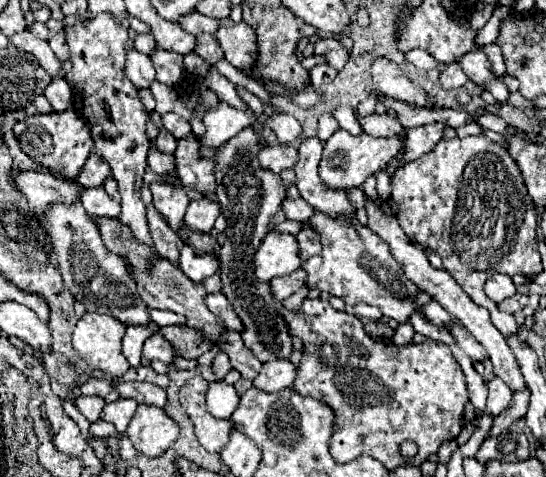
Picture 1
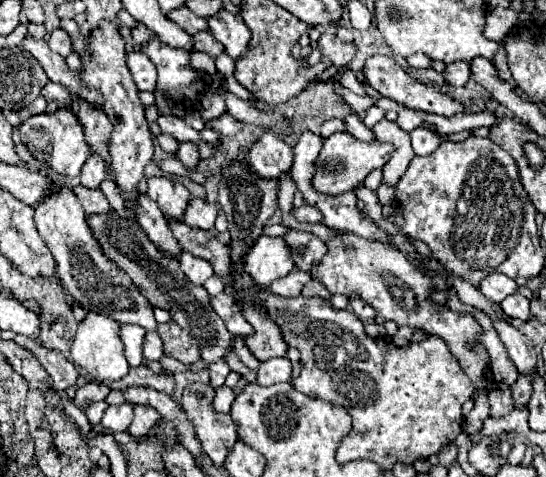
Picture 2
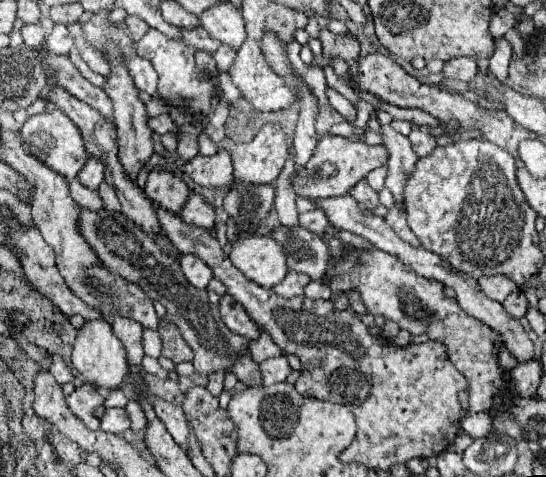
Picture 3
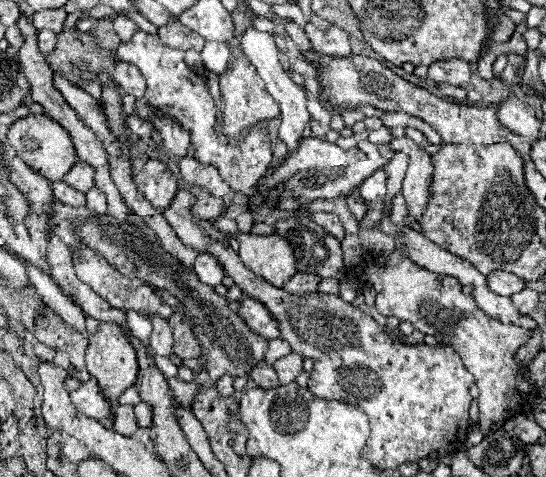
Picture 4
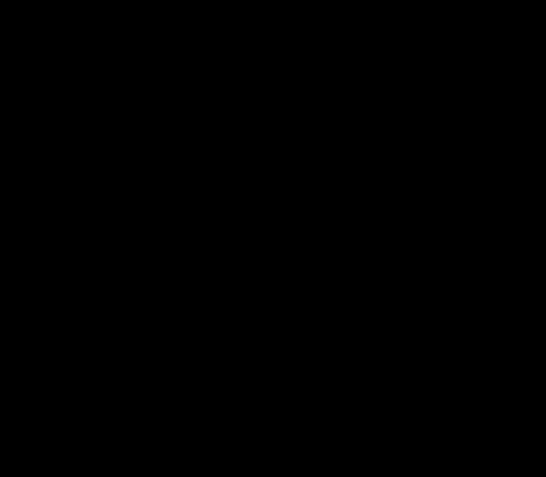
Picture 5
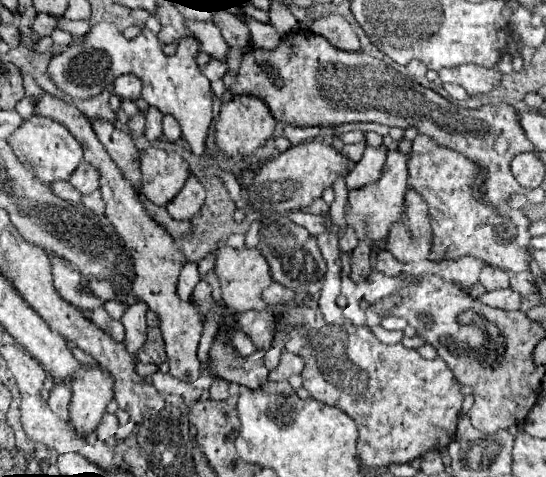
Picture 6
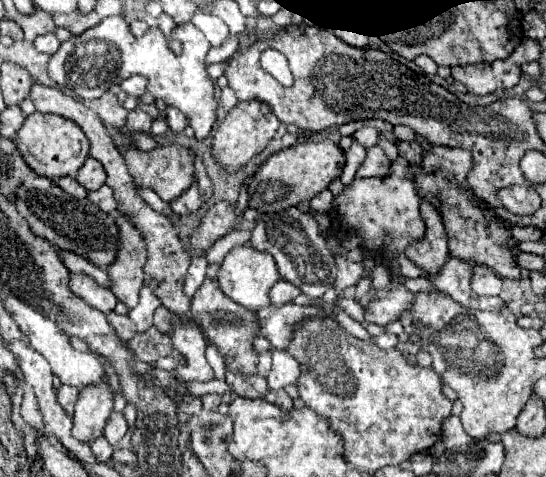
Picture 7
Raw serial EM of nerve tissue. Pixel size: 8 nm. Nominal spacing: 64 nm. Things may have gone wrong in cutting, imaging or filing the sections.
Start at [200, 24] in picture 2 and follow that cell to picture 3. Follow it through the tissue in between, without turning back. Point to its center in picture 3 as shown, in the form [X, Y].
[172, 12]

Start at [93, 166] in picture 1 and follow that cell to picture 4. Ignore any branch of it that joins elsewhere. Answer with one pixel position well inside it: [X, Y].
[81, 178]

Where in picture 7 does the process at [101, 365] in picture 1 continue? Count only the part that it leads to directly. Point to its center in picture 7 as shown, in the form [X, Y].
[95, 404]

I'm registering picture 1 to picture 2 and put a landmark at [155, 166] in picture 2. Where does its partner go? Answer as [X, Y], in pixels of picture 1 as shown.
[155, 166]

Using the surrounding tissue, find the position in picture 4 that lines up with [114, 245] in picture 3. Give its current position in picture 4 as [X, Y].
[126, 242]

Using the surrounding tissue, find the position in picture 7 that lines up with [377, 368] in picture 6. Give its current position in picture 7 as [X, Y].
[369, 372]

